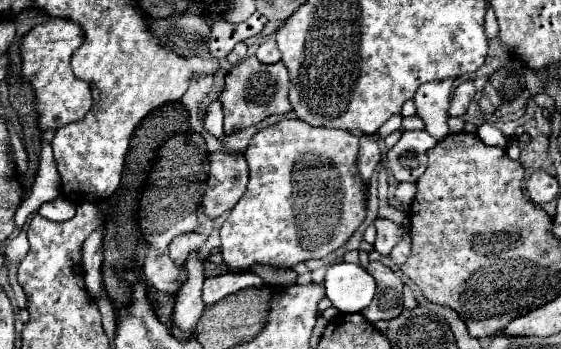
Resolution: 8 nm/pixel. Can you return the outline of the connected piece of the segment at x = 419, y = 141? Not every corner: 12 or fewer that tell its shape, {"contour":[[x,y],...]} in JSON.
{"contour":[[404,131],[388,151],[396,181],[416,183],[426,151],[436,145],[428,131]]}

